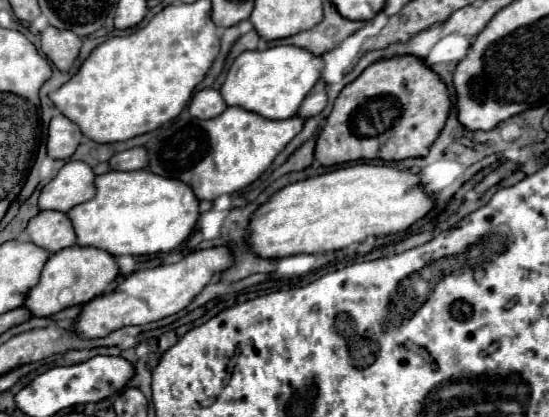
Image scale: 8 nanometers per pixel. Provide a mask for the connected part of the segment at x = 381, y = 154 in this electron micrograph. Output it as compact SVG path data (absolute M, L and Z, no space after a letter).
M395 55L369 65L335 99L333 111L317 139L315 157L321 165L341 165L349 161L401 161L425 157L433 139L445 127L451 111L451 95L439 75L415 55Z

